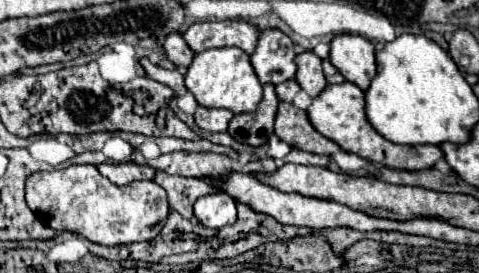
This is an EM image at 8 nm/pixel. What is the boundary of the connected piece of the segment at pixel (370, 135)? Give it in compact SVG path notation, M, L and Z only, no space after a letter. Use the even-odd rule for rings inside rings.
M349 81L341 85L327 85L323 93L313 99L307 113L309 113L309 121L321 135L341 145L343 151L355 153L367 161L373 161L391 169L401 169L401 171L421 171L421 169L431 169L439 159L443 159L443 151L437 145L419 145L419 147L397 145L387 141L383 135L379 135L367 121L365 93Z

